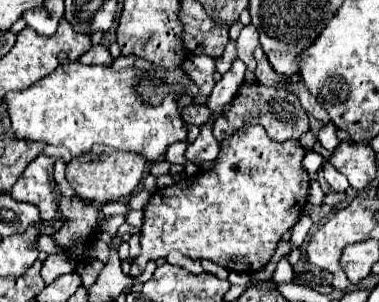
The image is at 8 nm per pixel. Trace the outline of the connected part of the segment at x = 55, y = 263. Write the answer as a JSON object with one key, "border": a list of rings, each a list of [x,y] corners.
{"border":[[[58,252],[58,254],[52,254],[48,256],[48,260],[44,262],[42,266],[42,278],[46,284],[54,282],[60,274],[66,274],[66,272],[74,272],[76,270],[76,262],[72,258],[66,256],[66,252]]]}

